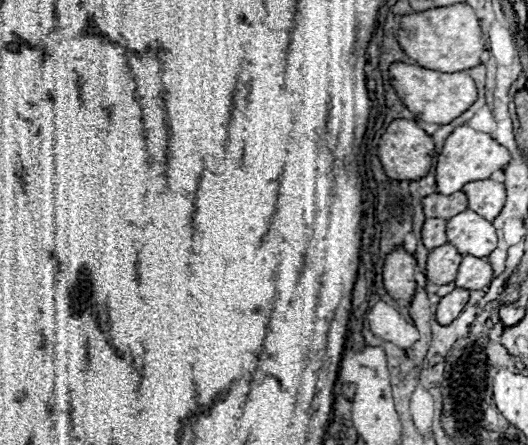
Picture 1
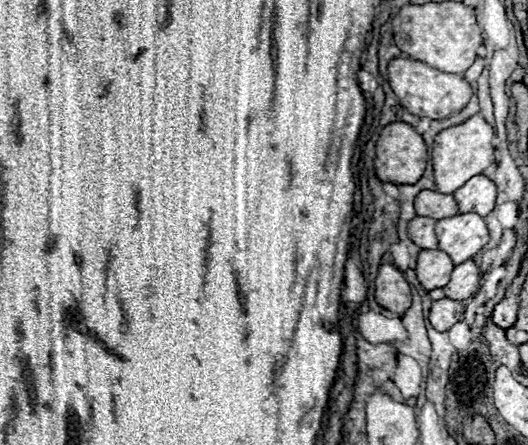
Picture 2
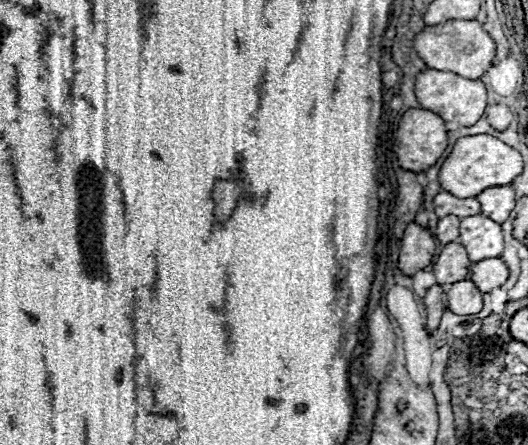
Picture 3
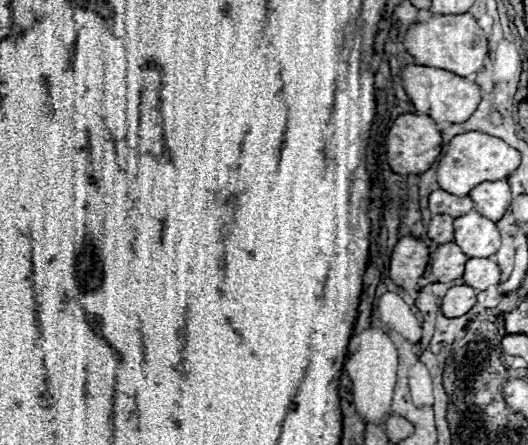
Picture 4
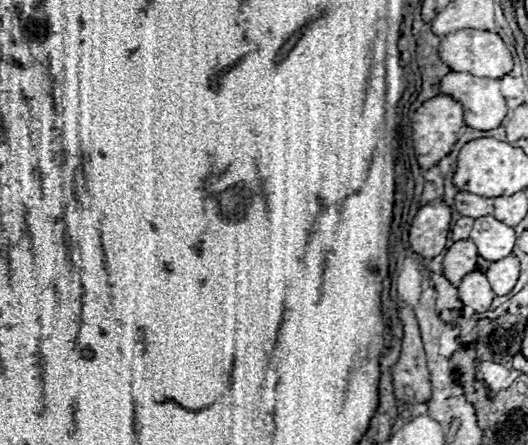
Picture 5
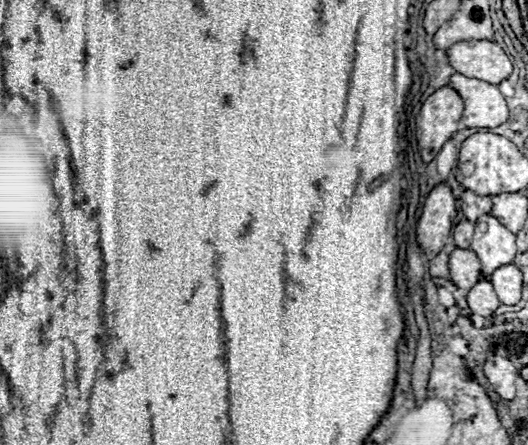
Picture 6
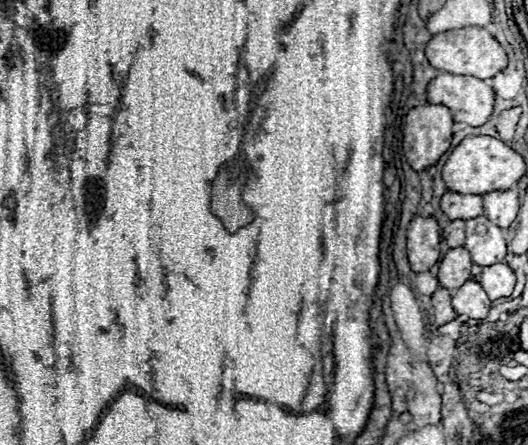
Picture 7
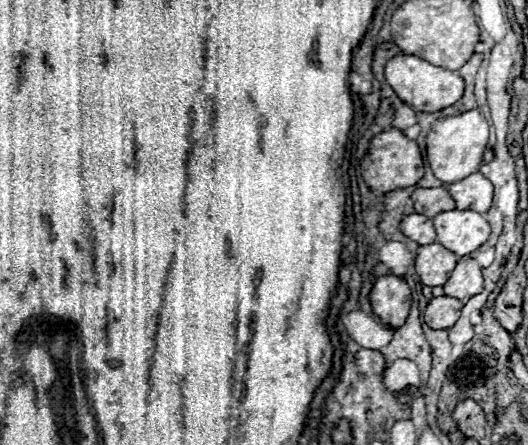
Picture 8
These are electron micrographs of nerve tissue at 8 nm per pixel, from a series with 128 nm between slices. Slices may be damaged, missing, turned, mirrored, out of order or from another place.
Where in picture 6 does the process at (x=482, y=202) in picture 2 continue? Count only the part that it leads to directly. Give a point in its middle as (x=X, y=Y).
(x=513, y=209)

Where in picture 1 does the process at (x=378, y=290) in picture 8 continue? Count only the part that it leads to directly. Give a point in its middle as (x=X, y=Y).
(x=399, y=274)

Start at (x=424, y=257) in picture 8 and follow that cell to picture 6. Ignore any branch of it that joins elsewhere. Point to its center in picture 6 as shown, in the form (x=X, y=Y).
(x=466, y=269)

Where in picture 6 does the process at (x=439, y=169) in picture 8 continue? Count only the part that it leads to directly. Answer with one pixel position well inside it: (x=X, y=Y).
(x=488, y=162)

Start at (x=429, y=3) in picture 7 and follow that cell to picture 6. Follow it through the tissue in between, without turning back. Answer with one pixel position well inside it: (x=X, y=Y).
(x=442, y=9)

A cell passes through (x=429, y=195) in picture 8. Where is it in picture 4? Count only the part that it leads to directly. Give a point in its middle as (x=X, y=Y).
(x=441, y=202)

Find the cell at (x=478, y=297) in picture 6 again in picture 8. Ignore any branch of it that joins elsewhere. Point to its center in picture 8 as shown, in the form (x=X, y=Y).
(x=443, y=313)

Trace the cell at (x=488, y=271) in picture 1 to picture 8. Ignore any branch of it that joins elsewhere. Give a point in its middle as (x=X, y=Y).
(x=467, y=280)

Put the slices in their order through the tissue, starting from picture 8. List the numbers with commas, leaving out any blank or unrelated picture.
8, 2, 1, 4, 3, 7, 5, 6

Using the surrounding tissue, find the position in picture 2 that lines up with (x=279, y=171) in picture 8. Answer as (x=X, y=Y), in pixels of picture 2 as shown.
(x=280, y=168)

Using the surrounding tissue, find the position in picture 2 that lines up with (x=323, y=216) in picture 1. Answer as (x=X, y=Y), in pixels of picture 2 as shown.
(x=322, y=214)

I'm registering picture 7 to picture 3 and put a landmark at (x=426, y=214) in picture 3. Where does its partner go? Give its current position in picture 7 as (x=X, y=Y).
(x=425, y=214)

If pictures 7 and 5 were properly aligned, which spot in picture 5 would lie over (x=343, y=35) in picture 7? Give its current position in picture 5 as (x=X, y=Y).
(x=345, y=38)

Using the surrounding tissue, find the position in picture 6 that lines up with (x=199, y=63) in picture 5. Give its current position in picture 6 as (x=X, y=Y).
(x=208, y=61)

